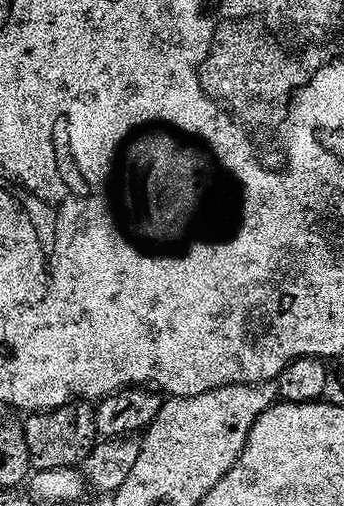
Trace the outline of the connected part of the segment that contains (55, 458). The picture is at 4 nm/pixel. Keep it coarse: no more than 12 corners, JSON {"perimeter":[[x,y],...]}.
{"perimeter":[[90,402],[32,414],[35,471],[82,468],[101,439]]}

